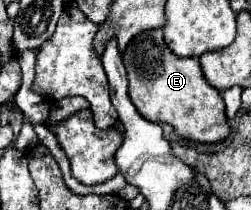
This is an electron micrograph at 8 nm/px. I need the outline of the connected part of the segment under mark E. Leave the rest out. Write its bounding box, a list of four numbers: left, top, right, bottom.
[122,28,230,144]

